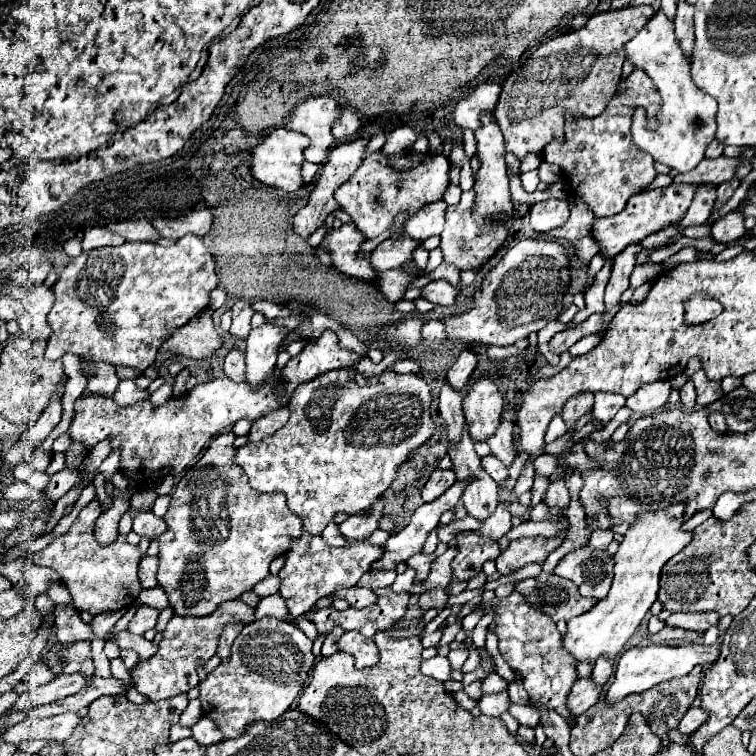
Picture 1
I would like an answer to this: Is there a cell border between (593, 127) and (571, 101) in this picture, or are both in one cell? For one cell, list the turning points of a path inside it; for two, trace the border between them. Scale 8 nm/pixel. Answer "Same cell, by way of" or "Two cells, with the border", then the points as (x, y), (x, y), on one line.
Two cells, with the border (553, 141), (564, 139), (564, 118), (567, 113), (572, 113), (575, 117), (599, 116), (604, 112), (608, 102), (616, 94)

